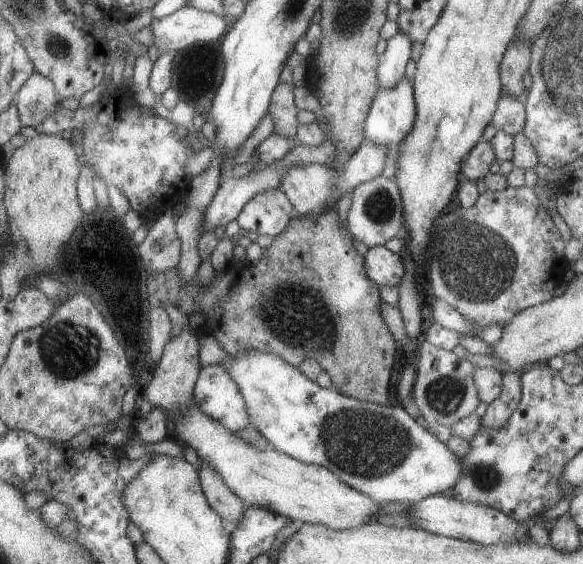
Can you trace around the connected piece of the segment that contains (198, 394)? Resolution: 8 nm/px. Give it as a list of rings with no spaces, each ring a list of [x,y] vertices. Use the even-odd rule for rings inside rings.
[[[220,364],[201,366],[192,397],[206,417],[218,421],[232,433],[249,425],[246,406],[236,382]]]

